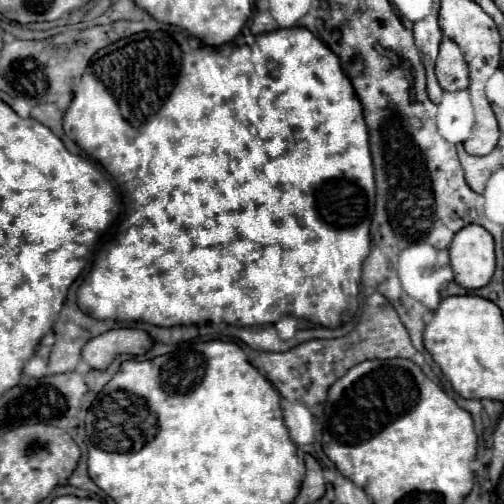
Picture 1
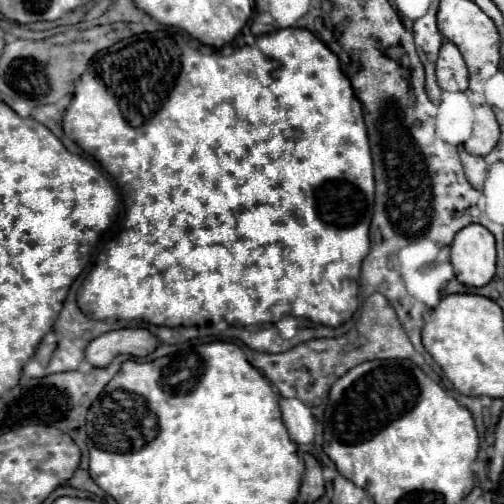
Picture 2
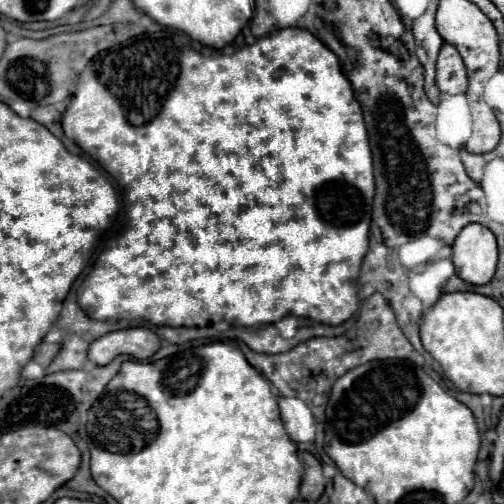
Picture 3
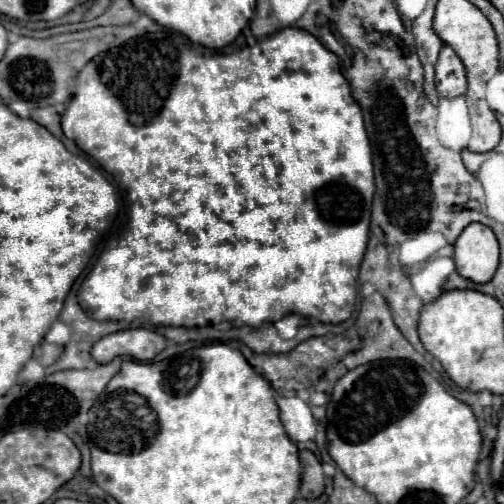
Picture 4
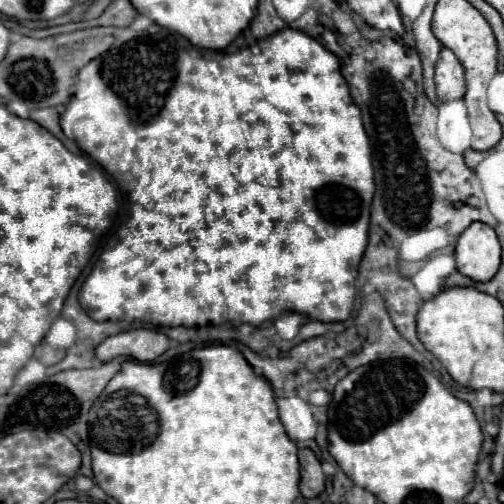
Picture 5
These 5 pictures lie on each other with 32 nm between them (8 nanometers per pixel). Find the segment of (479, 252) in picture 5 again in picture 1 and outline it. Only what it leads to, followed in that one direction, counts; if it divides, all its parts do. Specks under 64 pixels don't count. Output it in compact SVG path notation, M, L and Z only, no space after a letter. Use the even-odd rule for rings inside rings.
M476 224L462 228L450 248L450 266L458 286L466 290L482 288L490 282L496 266L492 234Z

